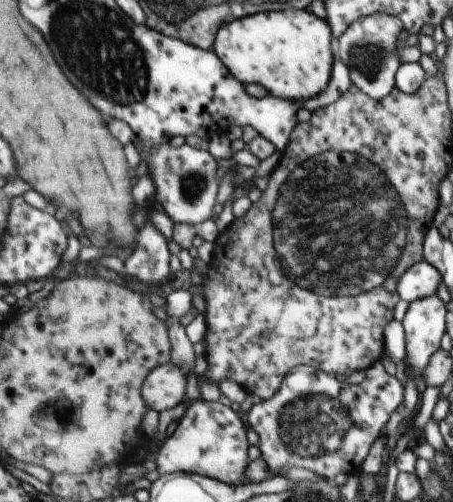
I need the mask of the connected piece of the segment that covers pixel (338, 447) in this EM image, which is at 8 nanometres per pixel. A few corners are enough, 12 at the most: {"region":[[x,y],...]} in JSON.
{"region":[[311,366],[246,413],[272,470],[360,475],[403,386]]}

